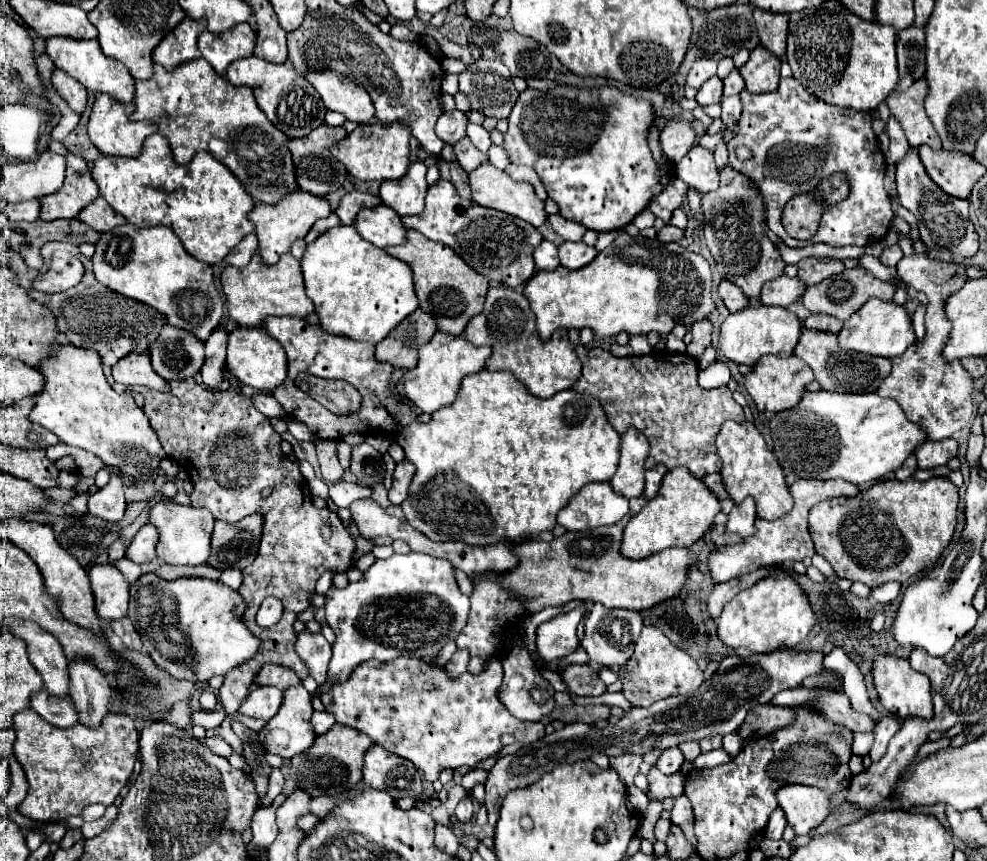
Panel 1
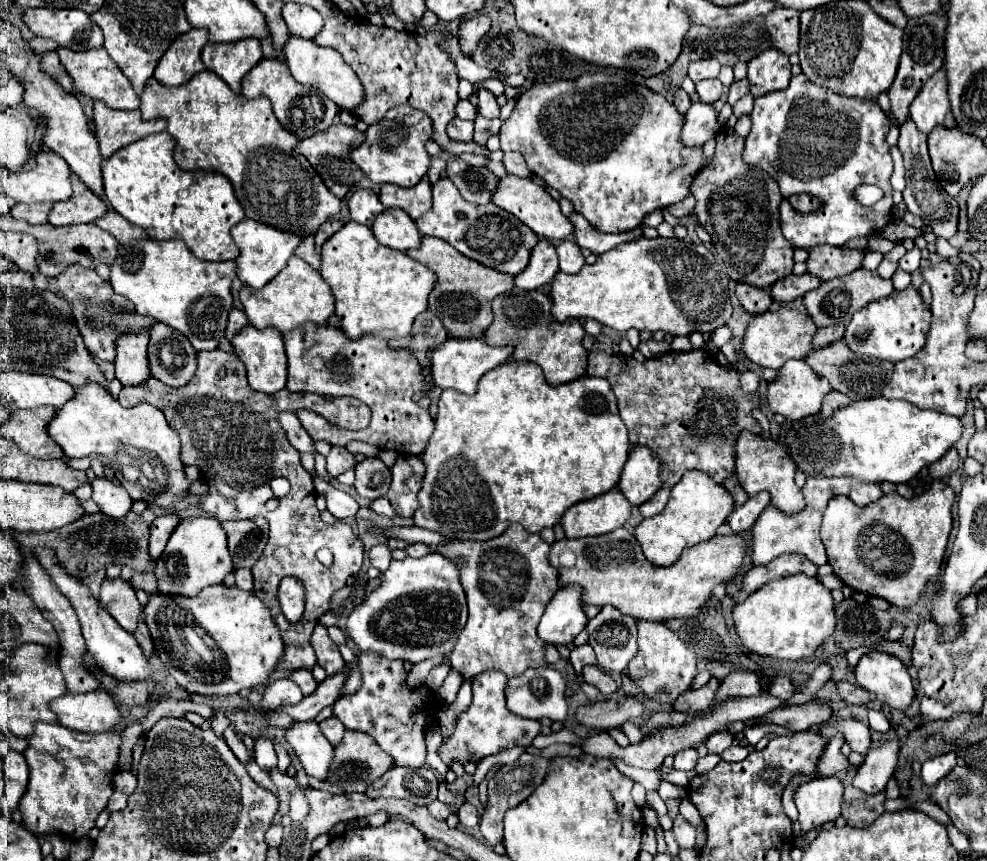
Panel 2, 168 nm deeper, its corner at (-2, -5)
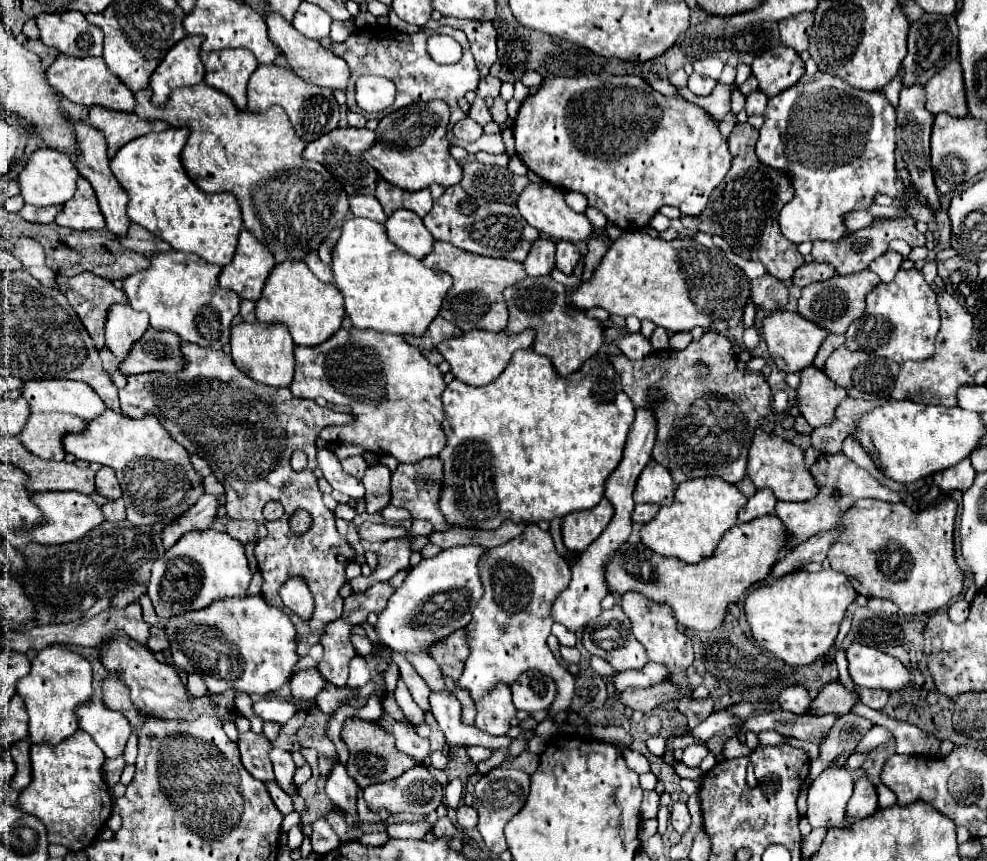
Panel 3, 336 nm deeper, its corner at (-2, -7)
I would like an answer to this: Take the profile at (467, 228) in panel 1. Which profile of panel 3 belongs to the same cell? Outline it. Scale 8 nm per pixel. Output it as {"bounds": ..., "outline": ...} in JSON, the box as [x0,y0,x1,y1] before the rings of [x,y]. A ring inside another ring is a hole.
{"bounds":[424,184,540,262],"outline":[[[458,184],[448,186],[444,194],[438,200],[434,200],[434,208],[424,216],[424,226],[434,236],[434,240],[448,242],[470,254],[506,258],[514,262],[524,262],[532,242],[540,236],[536,228],[524,222],[524,218],[512,204],[482,202],[482,198],[472,198],[464,194],[464,190]]]}

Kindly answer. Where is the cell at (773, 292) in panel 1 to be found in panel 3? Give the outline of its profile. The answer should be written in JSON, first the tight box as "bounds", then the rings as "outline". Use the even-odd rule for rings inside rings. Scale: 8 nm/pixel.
{"bounds":[792,262,836,288],"outline":[[[810,262],[810,264],[802,264],[794,276],[792,276],[792,282],[794,286],[798,288],[804,288],[808,284],[814,284],[814,282],[822,282],[822,280],[828,280],[832,278],[836,272],[832,266],[828,264],[820,264],[820,262]]]}

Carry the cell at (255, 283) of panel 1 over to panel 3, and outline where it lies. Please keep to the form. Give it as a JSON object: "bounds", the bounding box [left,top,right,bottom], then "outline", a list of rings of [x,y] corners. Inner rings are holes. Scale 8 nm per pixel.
{"bounds":[256,260,344,346],"outline":[[[286,260],[276,264],[266,280],[260,300],[256,300],[256,318],[262,324],[284,324],[294,344],[318,346],[332,336],[344,318],[344,300],[334,284],[320,282],[302,260]]]}

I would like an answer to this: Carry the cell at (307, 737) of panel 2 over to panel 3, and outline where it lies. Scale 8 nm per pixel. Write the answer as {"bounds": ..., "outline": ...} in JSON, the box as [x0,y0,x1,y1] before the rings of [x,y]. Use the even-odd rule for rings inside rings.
{"bounds":[324,760,358,814],"outline":[[[338,760],[334,762],[334,766],[328,774],[324,792],[336,806],[340,806],[342,810],[348,810],[348,814],[356,814],[358,786],[356,786],[356,782],[352,782],[352,778],[348,778],[342,762],[338,762]]]}

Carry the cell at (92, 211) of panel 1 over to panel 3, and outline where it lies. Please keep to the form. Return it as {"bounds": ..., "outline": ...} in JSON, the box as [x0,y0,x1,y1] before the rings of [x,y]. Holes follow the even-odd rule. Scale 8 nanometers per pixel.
{"bounds":[118,222,170,254],"outline":[[[134,222],[128,226],[126,236],[118,236],[118,240],[122,246],[126,246],[128,250],[136,250],[138,254],[154,254],[154,252],[170,250],[168,242],[156,238],[154,234],[150,234],[142,226],[136,226]]]}

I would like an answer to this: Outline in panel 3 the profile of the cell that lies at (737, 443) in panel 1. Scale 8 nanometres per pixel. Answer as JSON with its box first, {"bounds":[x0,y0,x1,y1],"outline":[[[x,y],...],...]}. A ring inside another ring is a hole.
{"bounds":[748,430,818,502],"outline":[[[756,430],[752,446],[748,450],[748,478],[758,490],[770,488],[778,500],[786,502],[806,502],[818,494],[814,478],[804,468],[804,452],[792,442],[780,436],[770,436],[764,430]]]}

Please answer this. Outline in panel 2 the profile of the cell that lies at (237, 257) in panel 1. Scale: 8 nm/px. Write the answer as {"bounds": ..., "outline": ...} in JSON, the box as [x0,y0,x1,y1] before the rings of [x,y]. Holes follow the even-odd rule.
{"bounds":[110,240,236,350],"outline":[[[136,240],[128,246],[120,246],[120,254],[110,268],[110,284],[116,294],[126,296],[134,302],[136,312],[144,316],[154,316],[180,334],[184,334],[196,350],[216,350],[220,338],[224,336],[228,314],[232,310],[232,280],[236,276],[235,261],[202,262],[198,260],[182,240]]]}

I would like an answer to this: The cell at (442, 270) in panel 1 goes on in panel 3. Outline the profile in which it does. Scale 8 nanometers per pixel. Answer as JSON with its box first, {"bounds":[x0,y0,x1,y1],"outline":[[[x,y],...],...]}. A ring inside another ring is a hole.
{"bounds":[422,242,524,332],"outline":[[[434,242],[432,252],[422,260],[424,266],[436,268],[440,272],[446,272],[452,276],[454,284],[448,290],[440,316],[446,318],[448,322],[456,324],[462,332],[470,330],[488,330],[488,332],[502,332],[508,322],[508,310],[502,298],[502,290],[508,286],[514,286],[520,282],[524,274],[524,266],[518,262],[508,262],[508,260],[494,260],[494,258],[484,258],[484,256],[472,256],[460,248],[454,248],[452,244],[444,242]]]}

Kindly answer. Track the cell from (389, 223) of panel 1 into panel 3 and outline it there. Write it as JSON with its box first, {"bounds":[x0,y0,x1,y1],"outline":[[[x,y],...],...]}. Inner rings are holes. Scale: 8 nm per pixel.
{"bounds":[386,210,432,260],"outline":[[[396,210],[386,220],[386,234],[394,246],[404,250],[406,254],[422,260],[432,250],[432,234],[428,234],[422,218],[408,210]]]}

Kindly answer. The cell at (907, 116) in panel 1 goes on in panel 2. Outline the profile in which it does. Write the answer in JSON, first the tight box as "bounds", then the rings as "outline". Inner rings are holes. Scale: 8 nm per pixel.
{"bounds":[910,68,956,134],"outline":[[[944,68],[936,72],[918,92],[914,102],[910,104],[910,116],[916,122],[918,130],[930,134],[934,126],[954,126],[956,120],[952,116],[948,104],[948,80]]]}

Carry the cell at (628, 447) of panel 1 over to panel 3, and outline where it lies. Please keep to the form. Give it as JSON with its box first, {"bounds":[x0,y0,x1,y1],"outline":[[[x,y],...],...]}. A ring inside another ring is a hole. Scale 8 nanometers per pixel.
{"bounds":[634,460,676,506],"outline":[[[650,460],[636,480],[634,502],[636,504],[660,504],[660,506],[670,504],[674,488],[676,488],[676,482],[672,482],[672,476],[668,474],[668,470],[656,464],[656,460]]]}

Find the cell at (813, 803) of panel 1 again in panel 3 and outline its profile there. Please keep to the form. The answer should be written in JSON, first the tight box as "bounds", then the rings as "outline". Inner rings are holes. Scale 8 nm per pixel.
{"bounds":[806,768,854,828],"outline":[[[846,768],[824,770],[808,788],[806,818],[812,828],[832,828],[846,816],[854,780]]]}

